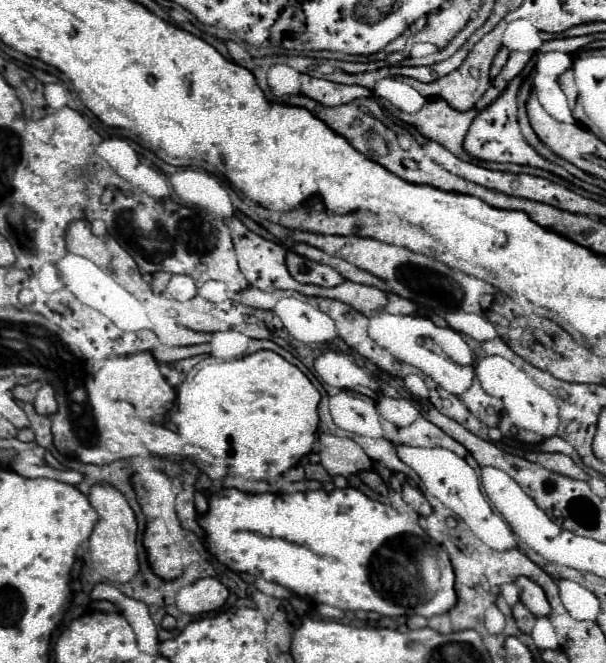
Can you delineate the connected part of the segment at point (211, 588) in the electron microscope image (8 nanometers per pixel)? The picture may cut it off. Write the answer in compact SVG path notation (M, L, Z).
M203 578L177 592L177 608L185 614L203 614L221 608L229 598L229 590L217 578Z

